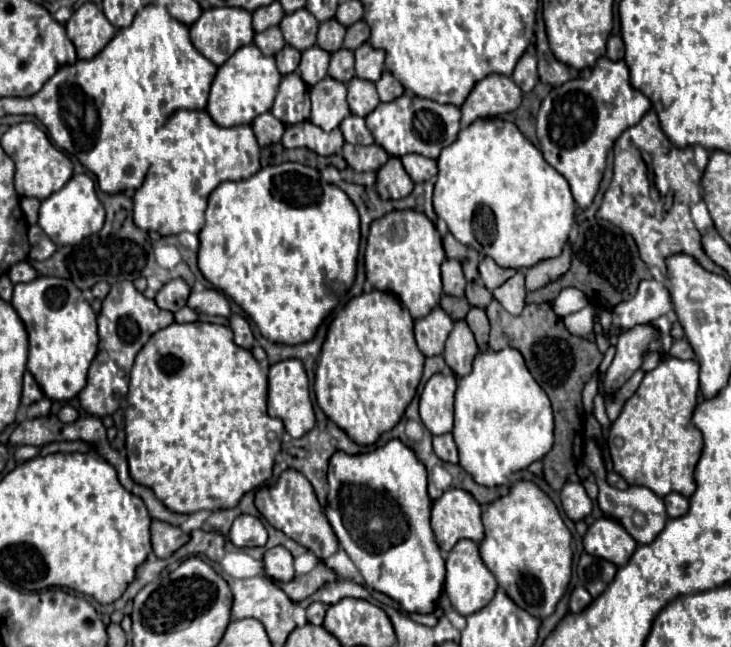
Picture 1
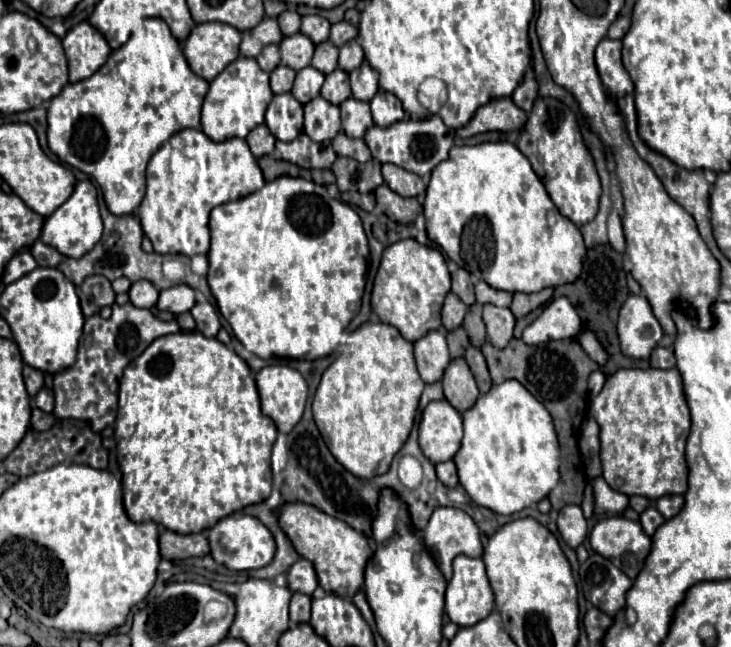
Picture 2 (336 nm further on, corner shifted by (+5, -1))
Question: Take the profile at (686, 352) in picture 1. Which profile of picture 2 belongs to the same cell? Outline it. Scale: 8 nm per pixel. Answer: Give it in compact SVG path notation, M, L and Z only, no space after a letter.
M656 347L650 355L650 365L658 367L658 369L672 369L676 365L674 359L674 351L672 349L664 349L664 347Z

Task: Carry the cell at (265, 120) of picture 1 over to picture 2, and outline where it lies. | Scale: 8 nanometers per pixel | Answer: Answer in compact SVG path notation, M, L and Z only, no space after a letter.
M258 125L256 129L252 129L252 133L248 133L246 137L250 151L254 157L264 157L264 155L272 155L274 151L274 143L276 139L272 137L272 133L268 131L266 125Z

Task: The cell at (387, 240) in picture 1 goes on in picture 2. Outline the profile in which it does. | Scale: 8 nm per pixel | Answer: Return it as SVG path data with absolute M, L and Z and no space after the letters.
M404 239L390 245L382 255L372 289L372 311L382 323L396 327L406 341L416 343L426 333L440 329L440 311L448 293L450 271L442 253L434 247L420 245L414 239Z

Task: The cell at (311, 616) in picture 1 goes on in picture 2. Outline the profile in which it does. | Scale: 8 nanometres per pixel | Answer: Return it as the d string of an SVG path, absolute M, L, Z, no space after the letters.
M304 593L292 595L292 599L290 599L290 621L292 621L292 625L310 621L310 603L312 603L310 595L304 595Z

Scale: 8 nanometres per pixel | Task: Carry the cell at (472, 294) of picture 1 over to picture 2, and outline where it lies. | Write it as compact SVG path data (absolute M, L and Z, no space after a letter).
M474 303L474 305L468 307L468 313L466 313L462 327L468 333L470 343L476 349L482 349L482 345L486 341L486 327L484 327L484 321L482 321L482 305L480 303Z

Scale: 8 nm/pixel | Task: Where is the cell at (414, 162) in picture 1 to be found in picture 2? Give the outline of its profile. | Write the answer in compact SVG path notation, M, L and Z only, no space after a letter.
M392 163L382 165L382 175L384 183L402 197L418 197L426 191L426 183L422 177L416 177L414 173L408 173L406 169L400 169Z

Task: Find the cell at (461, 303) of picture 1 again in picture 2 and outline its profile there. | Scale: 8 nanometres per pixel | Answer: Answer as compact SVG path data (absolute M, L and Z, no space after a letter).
M460 327L460 329L456 329L456 333L448 333L446 337L448 337L448 347L450 347L450 355L452 355L452 359L462 357L462 355L466 353L466 347L470 345L466 331Z

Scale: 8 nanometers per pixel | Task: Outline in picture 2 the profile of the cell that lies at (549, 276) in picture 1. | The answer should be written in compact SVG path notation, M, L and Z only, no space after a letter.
M542 289L540 293L532 293L532 295L524 295L524 293L514 293L514 301L510 305L510 311L514 313L516 319L528 315L530 311L538 309L540 305L544 305L546 301L550 301L552 297L552 289Z

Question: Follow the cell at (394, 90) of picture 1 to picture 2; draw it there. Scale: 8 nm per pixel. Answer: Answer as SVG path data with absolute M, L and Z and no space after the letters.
M386 91L376 93L376 97L370 101L370 109L372 109L374 125L380 125L382 129L388 125L394 125L396 121L402 121L406 117L400 99Z

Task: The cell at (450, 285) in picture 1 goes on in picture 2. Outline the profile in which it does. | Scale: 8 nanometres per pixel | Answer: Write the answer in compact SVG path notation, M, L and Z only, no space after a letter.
M450 293L448 297L446 297L446 301L444 301L444 309L442 309L442 327L446 329L446 331L454 331L456 327L460 327L462 325L462 319L464 319L464 315L466 315L466 305L454 295L454 293Z

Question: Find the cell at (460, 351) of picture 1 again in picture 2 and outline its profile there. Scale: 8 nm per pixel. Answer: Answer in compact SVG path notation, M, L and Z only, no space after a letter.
M464 359L452 361L448 365L448 369L444 371L442 387L444 387L446 401L458 413L466 413L476 403L476 399L480 395L478 387L476 387L476 381L474 381L474 377L472 377Z

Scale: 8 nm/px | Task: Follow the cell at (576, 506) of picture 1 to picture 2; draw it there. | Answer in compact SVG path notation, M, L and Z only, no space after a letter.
M568 505L560 511L558 515L558 531L560 531L560 537L564 539L564 543L572 549L576 549L584 539L586 539L586 533L588 533L588 525L586 525L586 519L582 515L582 509L578 505Z

